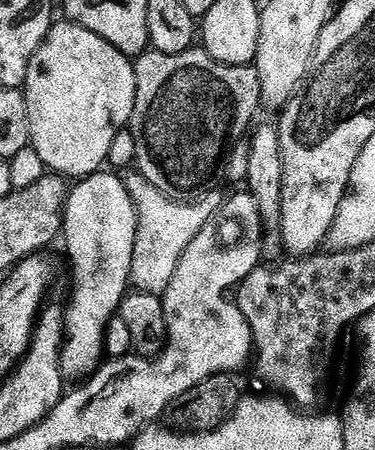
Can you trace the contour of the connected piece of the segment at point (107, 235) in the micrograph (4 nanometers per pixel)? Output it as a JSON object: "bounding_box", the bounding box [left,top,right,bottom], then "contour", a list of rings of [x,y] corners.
{"bounding_box":[22,20,137,382],"contour":[[[60,20],[52,25],[41,48],[37,48],[29,64],[27,82],[22,92],[29,104],[30,146],[37,152],[37,156],[41,156],[48,171],[60,176],[93,174],[76,187],[74,185],[68,193],[62,233],[72,259],[75,290],[69,308],[66,307],[64,313],[62,372],[64,379],[81,382],[90,378],[102,365],[105,356],[104,334],[108,324],[116,317],[130,287],[133,252],[136,250],[135,205],[128,194],[126,181],[120,175],[109,170],[98,170],[102,166],[104,168],[108,161],[114,138],[131,121],[137,92],[135,67],[132,59],[113,48],[113,44],[101,40],[101,36],[76,26],[74,22]]]}

